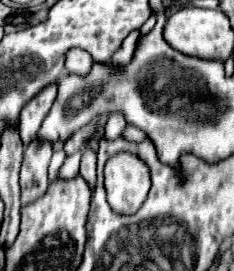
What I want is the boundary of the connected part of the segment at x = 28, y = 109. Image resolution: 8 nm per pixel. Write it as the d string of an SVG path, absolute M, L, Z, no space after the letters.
M49 84L47 88L43 88L43 92L39 92L33 100L29 100L23 106L21 124L19 124L19 136L21 136L23 146L27 146L31 142L31 138L37 134L37 130L41 128L41 122L45 120L47 112L51 110L55 96L57 96L57 84Z

